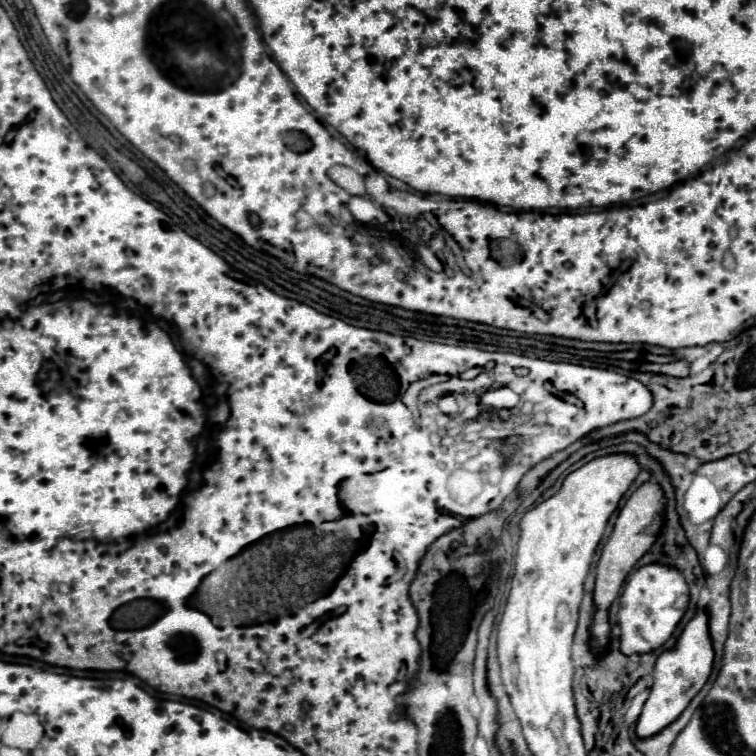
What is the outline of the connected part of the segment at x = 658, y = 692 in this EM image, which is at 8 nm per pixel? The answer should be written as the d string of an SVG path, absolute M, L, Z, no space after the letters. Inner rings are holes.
M698 610L698 614L686 624L676 646L668 652L662 652L656 660L654 686L650 688L650 696L636 722L638 738L650 738L658 734L684 712L690 700L706 684L712 672L712 660L714 660L714 650L712 650L712 642L708 642L708 614L704 614L704 610Z

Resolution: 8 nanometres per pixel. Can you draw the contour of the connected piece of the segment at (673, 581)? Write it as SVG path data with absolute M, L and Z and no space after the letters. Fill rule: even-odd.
M648 564L636 570L620 596L620 610L618 610L618 640L620 652L630 654L646 654L660 648L676 630L678 622L682 620L688 608L688 586L682 574L676 568Z

